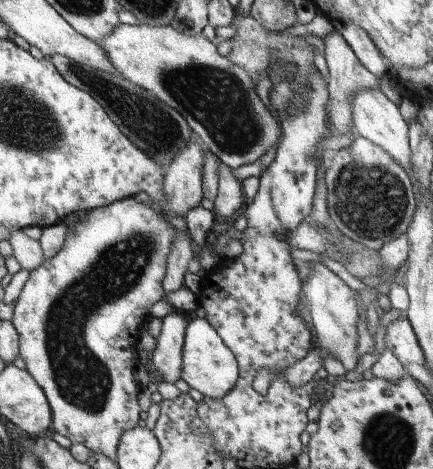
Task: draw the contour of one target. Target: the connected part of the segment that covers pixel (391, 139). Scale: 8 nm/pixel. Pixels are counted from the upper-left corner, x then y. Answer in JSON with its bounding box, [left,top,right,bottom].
[352,89,412,177]

